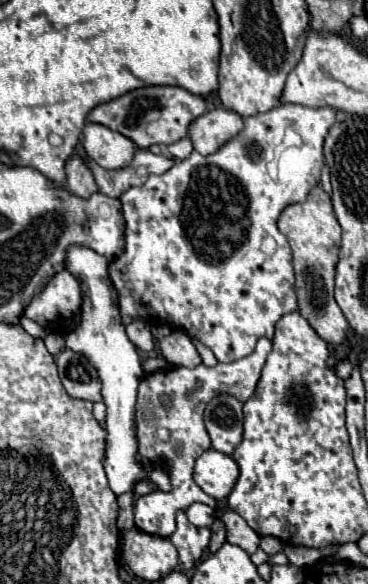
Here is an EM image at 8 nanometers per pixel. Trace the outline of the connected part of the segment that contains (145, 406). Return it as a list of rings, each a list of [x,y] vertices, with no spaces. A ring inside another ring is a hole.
[[[260,338],[254,352],[246,358],[234,360],[234,362],[218,362],[216,366],[198,364],[194,368],[186,366],[170,366],[152,374],[146,374],[140,380],[138,386],[138,402],[136,402],[136,438],[138,438],[138,454],[142,460],[148,460],[152,464],[162,464],[162,468],[170,482],[172,492],[160,492],[154,490],[152,494],[140,496],[134,504],[134,518],[138,530],[154,536],[168,538],[176,528],[176,510],[186,510],[194,502],[202,502],[216,510],[216,500],[206,496],[196,482],[192,480],[194,460],[210,448],[210,438],[204,428],[203,414],[206,404],[216,394],[230,394],[238,398],[240,402],[246,402],[258,384],[258,376],[262,372],[262,364],[266,362],[266,356],[270,354],[272,342],[268,338]],[[164,428],[168,430],[166,440],[156,438],[156,430]]]

